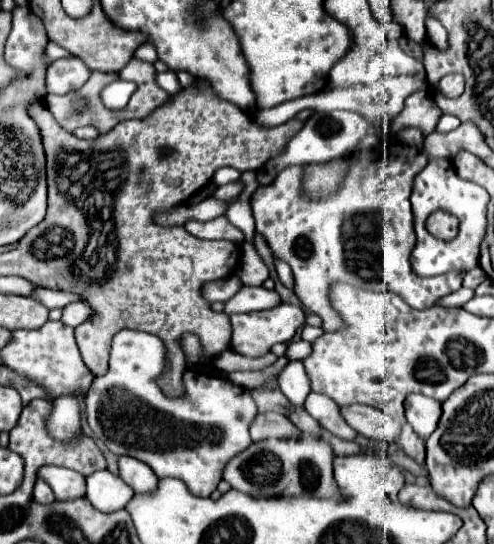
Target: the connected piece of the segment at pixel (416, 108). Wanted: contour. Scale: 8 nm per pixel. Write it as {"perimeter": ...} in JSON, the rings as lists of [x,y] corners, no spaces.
{"perimeter":[[[416,91],[406,99],[404,111],[394,119],[394,133],[402,127],[420,127],[424,135],[430,135],[440,119],[442,111],[434,103],[428,91]]]}

